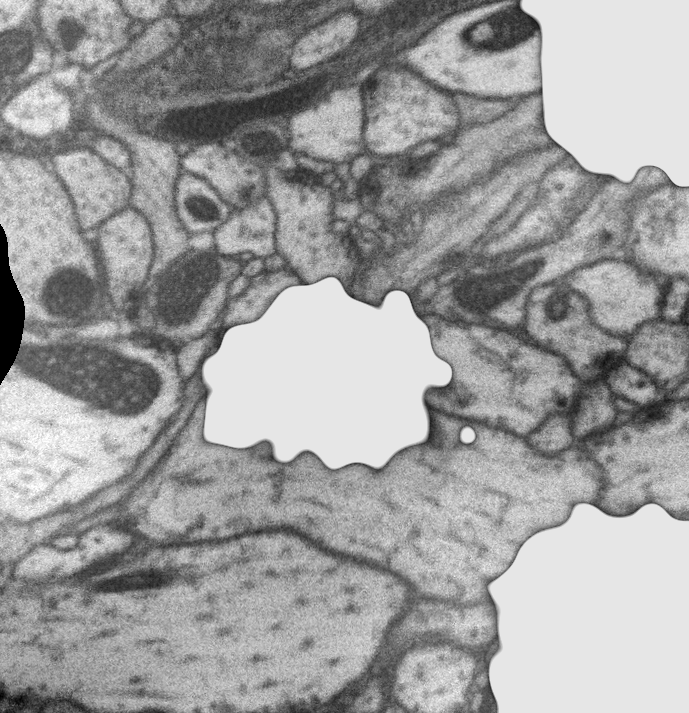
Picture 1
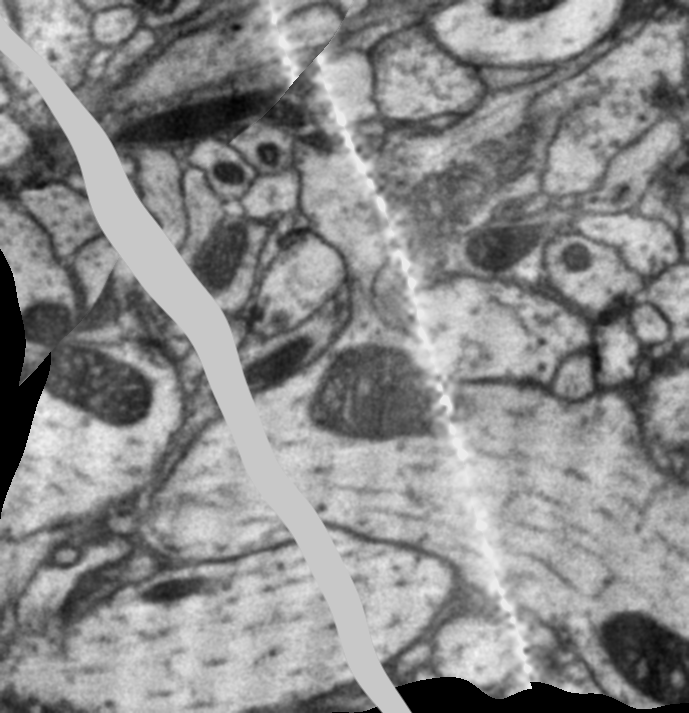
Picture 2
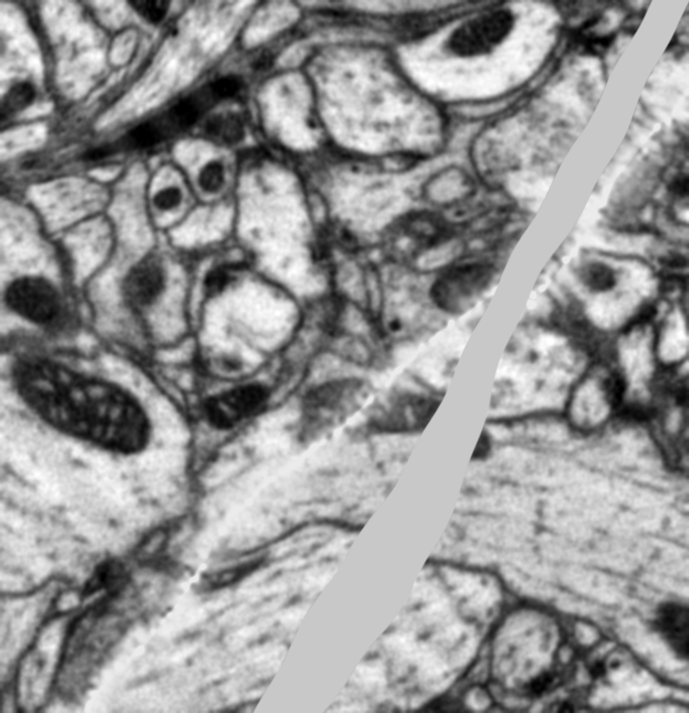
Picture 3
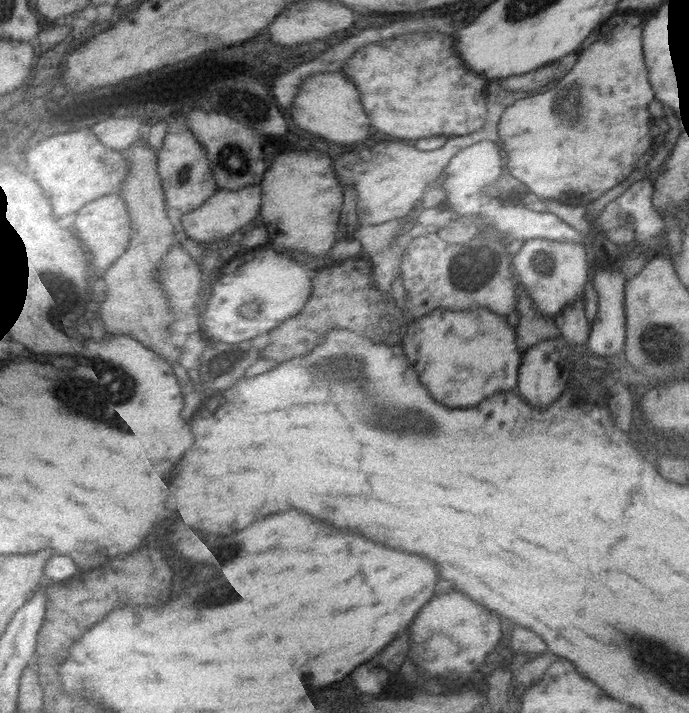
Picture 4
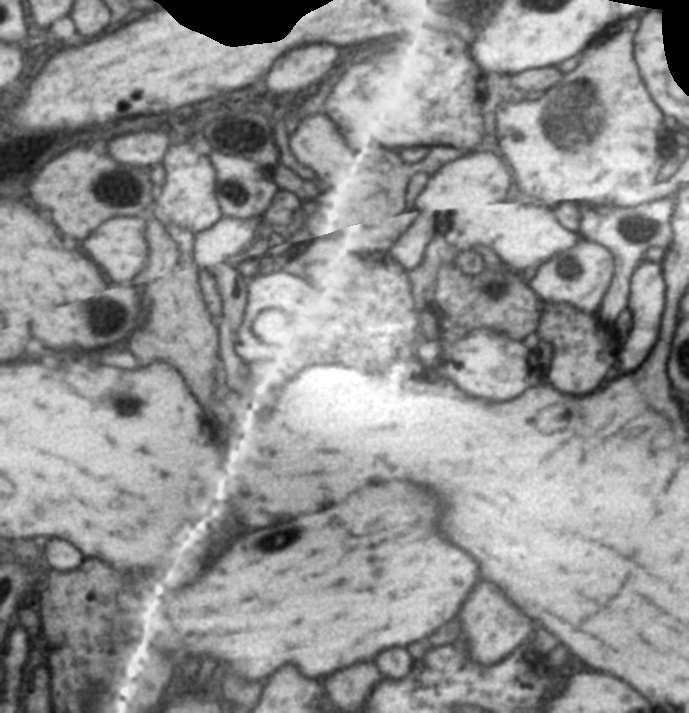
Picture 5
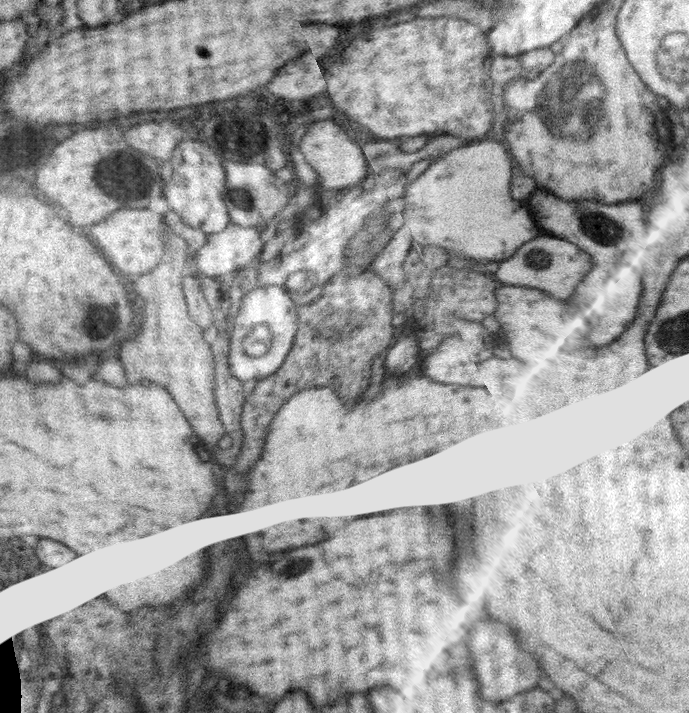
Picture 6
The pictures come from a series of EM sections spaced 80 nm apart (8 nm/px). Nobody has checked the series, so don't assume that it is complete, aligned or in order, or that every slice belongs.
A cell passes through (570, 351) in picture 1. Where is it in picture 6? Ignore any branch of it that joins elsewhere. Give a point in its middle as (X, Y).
(550, 266)

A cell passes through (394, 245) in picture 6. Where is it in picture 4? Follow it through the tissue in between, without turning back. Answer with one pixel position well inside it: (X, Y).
(376, 239)

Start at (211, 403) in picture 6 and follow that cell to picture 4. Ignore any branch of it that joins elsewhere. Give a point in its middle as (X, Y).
(139, 307)

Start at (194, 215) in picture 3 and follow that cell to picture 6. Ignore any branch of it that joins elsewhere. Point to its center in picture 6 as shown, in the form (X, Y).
(241, 247)

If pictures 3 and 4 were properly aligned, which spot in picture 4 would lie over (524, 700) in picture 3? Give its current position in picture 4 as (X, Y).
(444, 692)

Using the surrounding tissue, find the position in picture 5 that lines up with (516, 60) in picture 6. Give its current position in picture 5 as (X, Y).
(515, 75)

